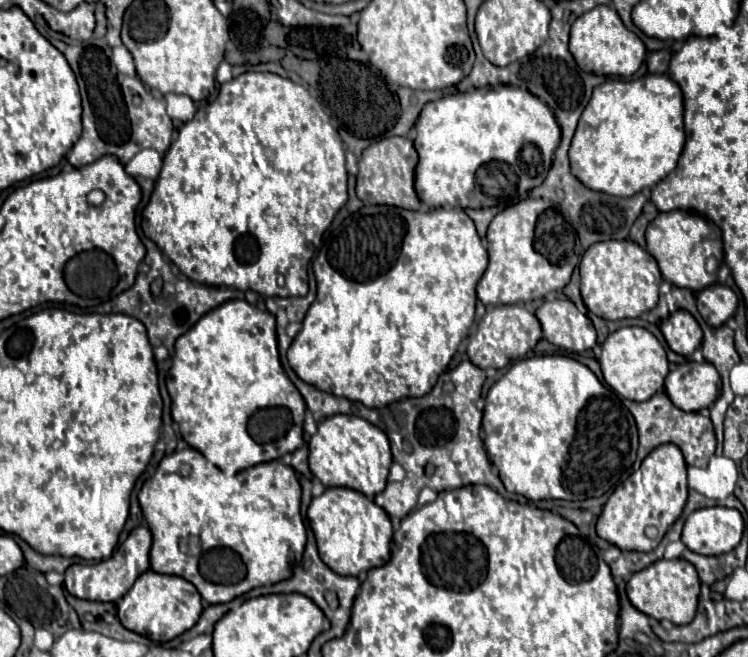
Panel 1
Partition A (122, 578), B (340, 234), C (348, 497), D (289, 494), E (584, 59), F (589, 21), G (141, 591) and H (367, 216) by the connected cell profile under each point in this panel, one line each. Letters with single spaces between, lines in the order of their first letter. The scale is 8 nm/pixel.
A
B H
C
D
E F
G

